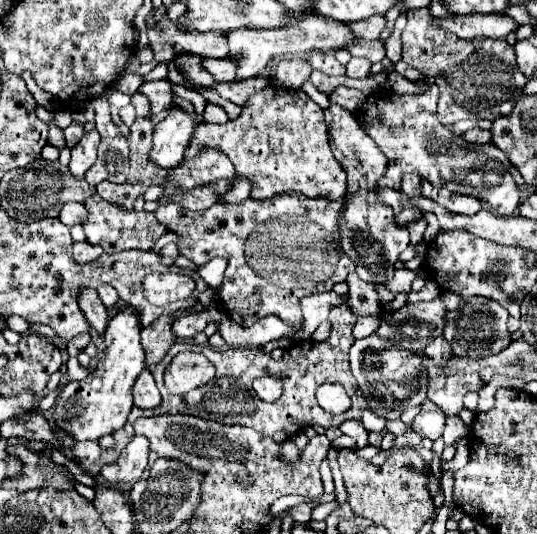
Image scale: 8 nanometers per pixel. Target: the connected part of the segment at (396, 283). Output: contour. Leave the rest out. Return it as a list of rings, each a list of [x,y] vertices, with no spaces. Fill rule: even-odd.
[[[398,268],[396,272],[394,272],[394,278],[390,280],[390,282],[386,282],[386,288],[390,290],[390,292],[410,292],[410,286],[412,286],[412,282],[414,282],[414,278],[418,276],[420,272],[416,272],[416,270],[408,270],[408,268]]]

